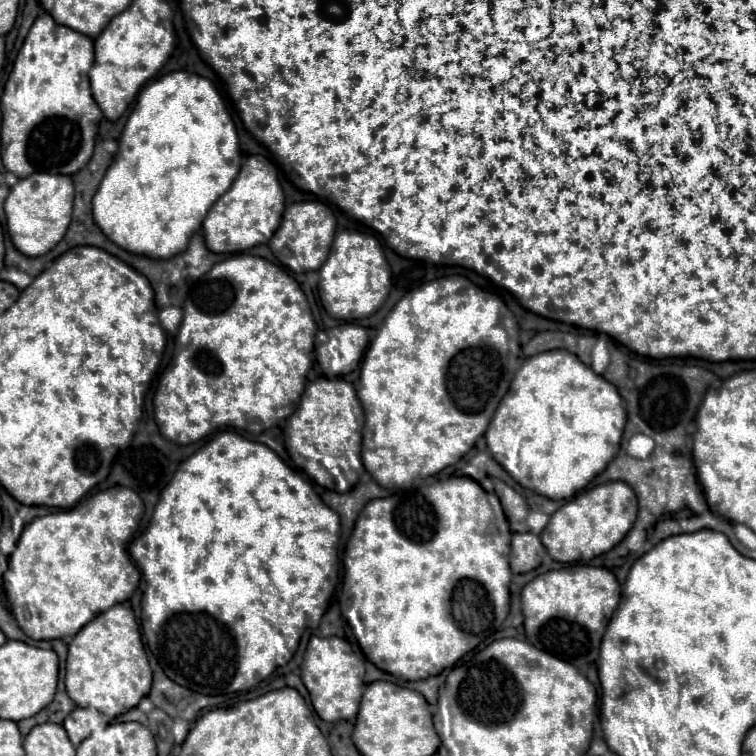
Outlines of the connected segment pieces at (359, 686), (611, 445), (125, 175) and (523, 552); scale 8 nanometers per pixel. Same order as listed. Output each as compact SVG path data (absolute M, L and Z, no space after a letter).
M312 636L302 662L302 682L310 692L312 706L324 722L352 720L358 714L360 698L364 692L364 664L352 652L352 646L338 636L318 638Z
M550 350L524 360L484 434L494 460L524 488L550 500L566 500L586 488L618 454L628 414L614 384L592 372L568 350Z
M172 72L172 74L166 74L150 84L146 84L136 100L136 106L124 126L124 132L118 140L118 154L114 156L108 172L104 174L104 180L100 182L100 188L92 200L92 212L94 212L94 222L96 222L96 216L98 216L98 226L100 230L114 242L118 244L120 248L128 250L128 252L134 252L134 254L144 254L144 256L150 256L150 258L170 258L170 256L176 256L178 252L186 250L186 244L190 240L190 236L202 226L202 220L206 218L206 212L210 210L210 206L214 204L214 200L218 200L218 196L222 196L230 184L234 182L240 166L242 166L242 154L240 154L240 148L238 148L238 136L236 136L236 128L234 128L234 122L230 118L230 114L226 112L226 106L224 106L224 100L222 96L218 94L218 90L214 88L214 84L202 76L196 76L196 74L188 74L188 72Z
M514 534L511 540L510 568L514 574L530 572L542 564L546 548L538 534Z

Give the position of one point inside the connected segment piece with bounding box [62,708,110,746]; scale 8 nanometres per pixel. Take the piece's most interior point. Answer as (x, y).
(81, 722)

